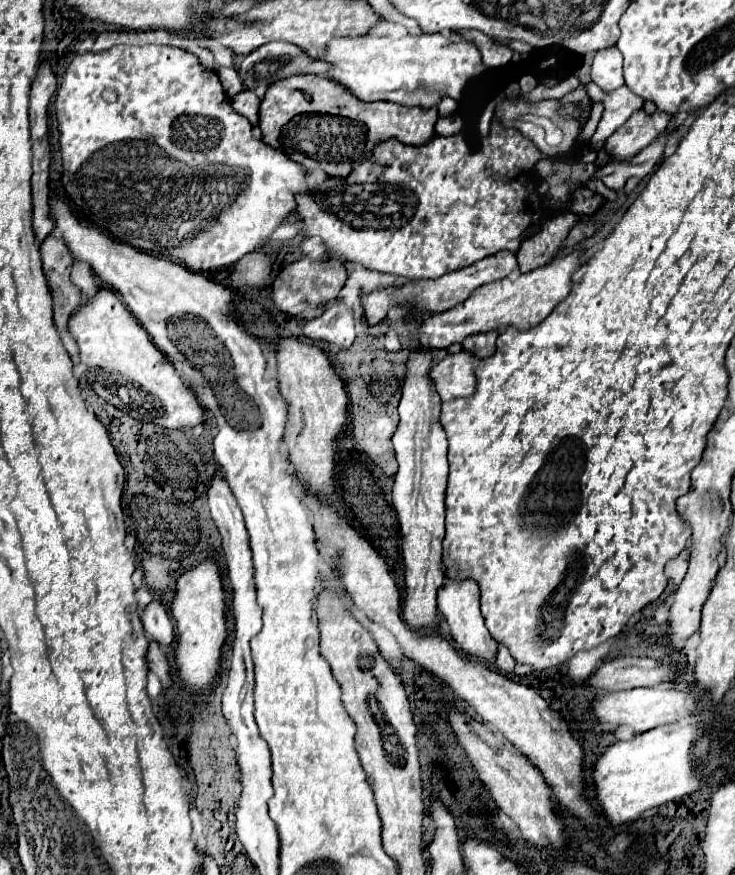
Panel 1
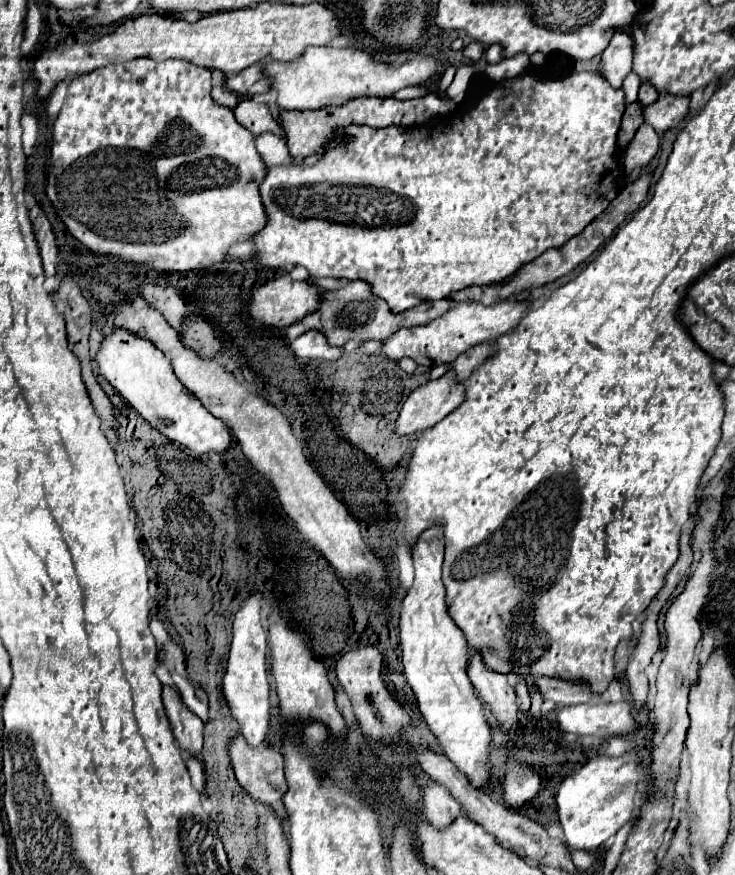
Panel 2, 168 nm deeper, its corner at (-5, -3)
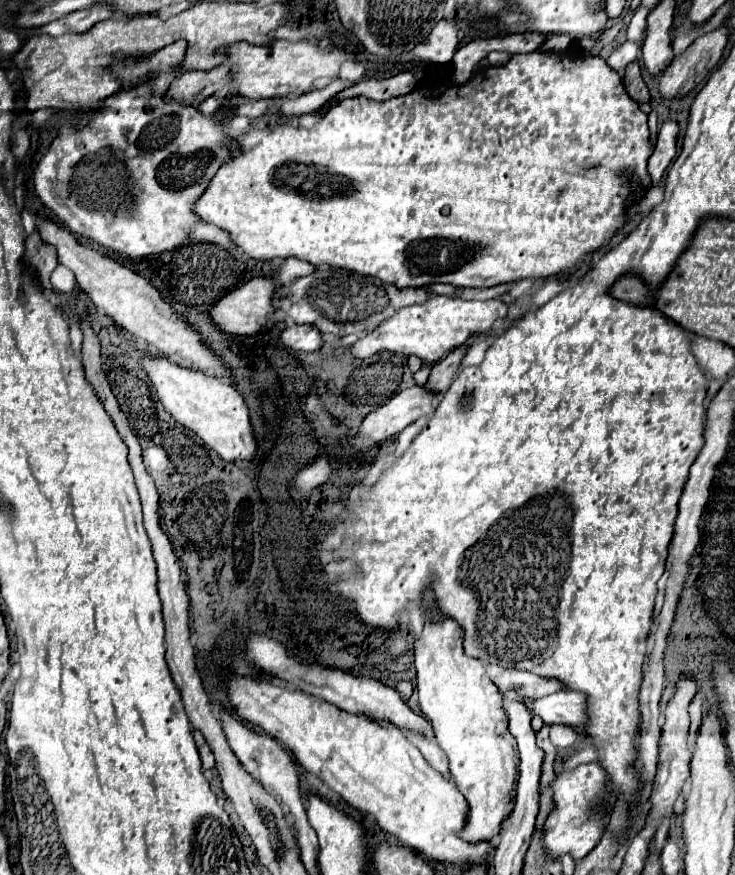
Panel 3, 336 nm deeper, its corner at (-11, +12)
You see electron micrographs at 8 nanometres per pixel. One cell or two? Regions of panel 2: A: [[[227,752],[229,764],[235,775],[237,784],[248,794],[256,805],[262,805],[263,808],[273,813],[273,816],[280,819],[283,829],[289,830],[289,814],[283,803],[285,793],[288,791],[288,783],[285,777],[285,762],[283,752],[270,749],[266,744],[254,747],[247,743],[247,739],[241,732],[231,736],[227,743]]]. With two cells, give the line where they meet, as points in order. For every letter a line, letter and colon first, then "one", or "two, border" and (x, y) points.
A: one

